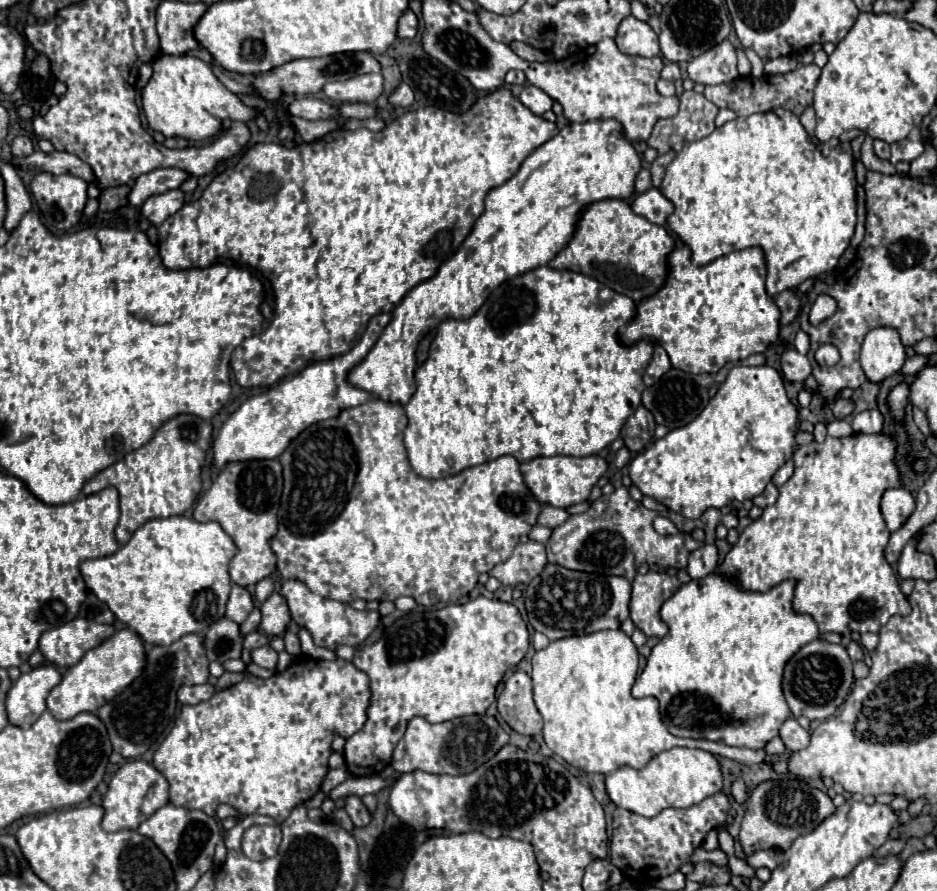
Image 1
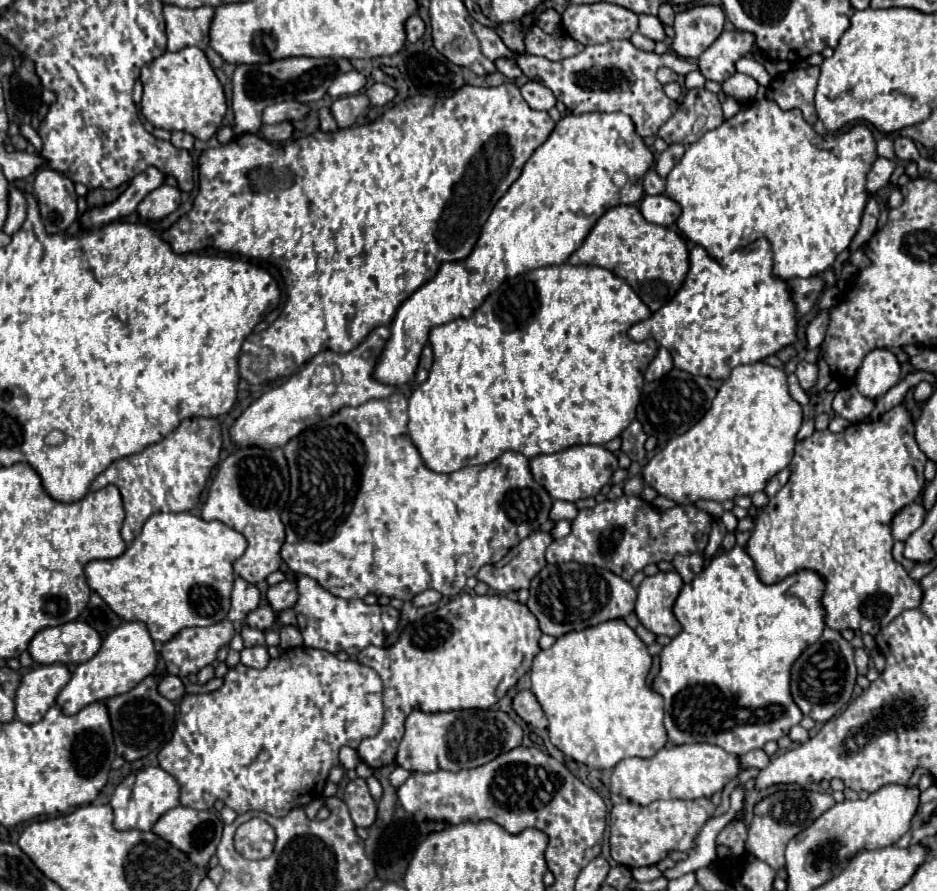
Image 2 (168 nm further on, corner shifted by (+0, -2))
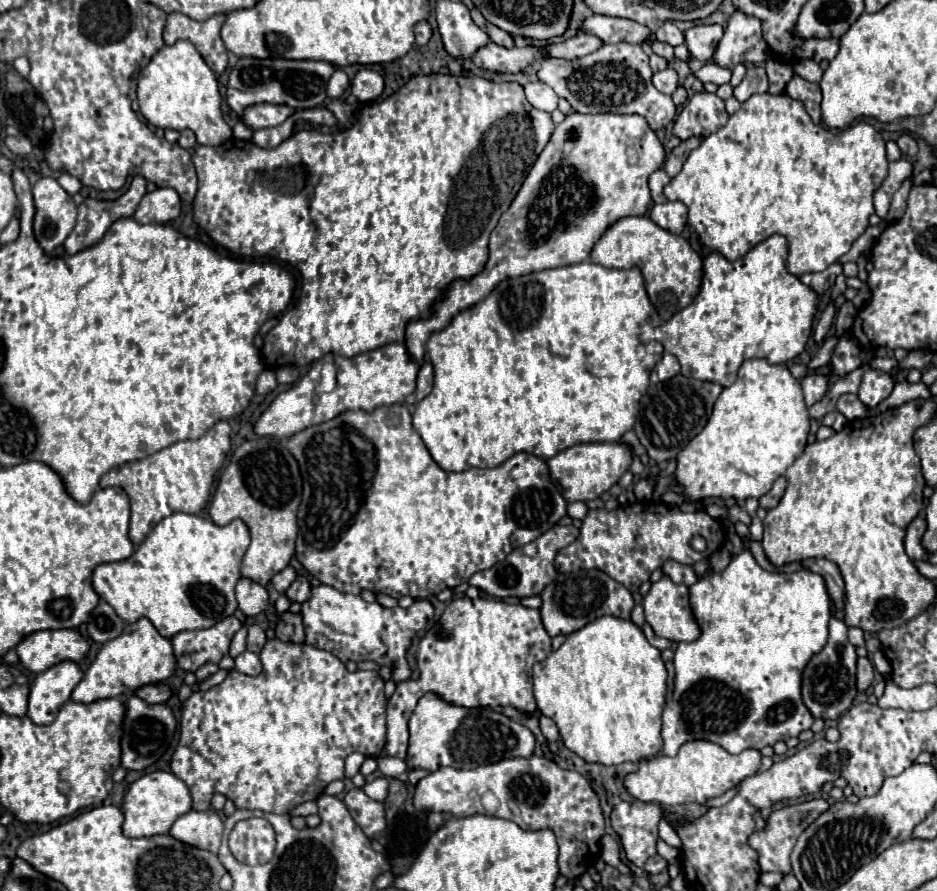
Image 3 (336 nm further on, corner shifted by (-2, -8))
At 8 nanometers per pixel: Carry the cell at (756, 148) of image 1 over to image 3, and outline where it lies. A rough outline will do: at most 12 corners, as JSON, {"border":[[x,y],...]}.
{"border":[[754,94],[664,188],[734,262],[790,274],[864,234],[888,172],[870,124],[830,132]]}

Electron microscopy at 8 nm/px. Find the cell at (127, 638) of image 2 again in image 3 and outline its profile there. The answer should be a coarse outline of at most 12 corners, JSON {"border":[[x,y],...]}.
{"border":[[148,618],[126,624],[70,700],[124,698],[176,670]]}

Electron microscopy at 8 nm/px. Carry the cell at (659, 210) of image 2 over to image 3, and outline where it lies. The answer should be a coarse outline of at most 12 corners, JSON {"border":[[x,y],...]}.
{"border":[[664,202],[650,208],[660,228],[680,234],[688,208],[682,202]]}

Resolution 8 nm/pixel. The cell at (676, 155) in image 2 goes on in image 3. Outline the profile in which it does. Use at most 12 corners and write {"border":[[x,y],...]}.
{"border":[[702,138],[680,142],[666,158],[664,172],[674,178]]}

